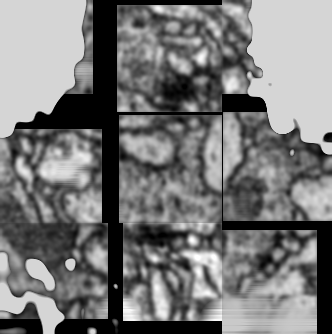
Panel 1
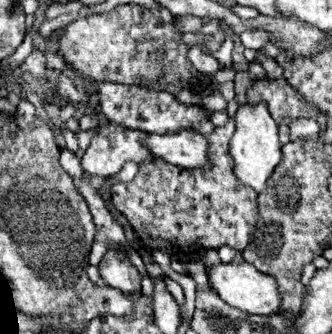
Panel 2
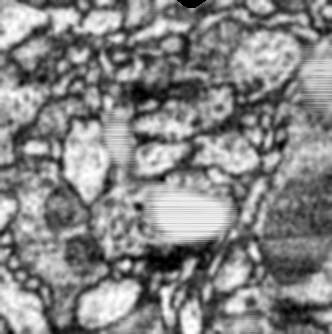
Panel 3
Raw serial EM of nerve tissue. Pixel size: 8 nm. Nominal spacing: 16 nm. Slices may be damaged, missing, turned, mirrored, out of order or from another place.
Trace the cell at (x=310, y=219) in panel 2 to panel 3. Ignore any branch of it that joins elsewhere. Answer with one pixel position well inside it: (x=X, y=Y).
(x=51, y=235)

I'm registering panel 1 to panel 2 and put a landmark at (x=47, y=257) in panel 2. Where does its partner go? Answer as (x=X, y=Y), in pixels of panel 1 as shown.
(x=32, y=235)

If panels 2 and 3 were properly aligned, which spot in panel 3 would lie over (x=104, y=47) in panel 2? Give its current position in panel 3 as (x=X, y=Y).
(x=257, y=60)

